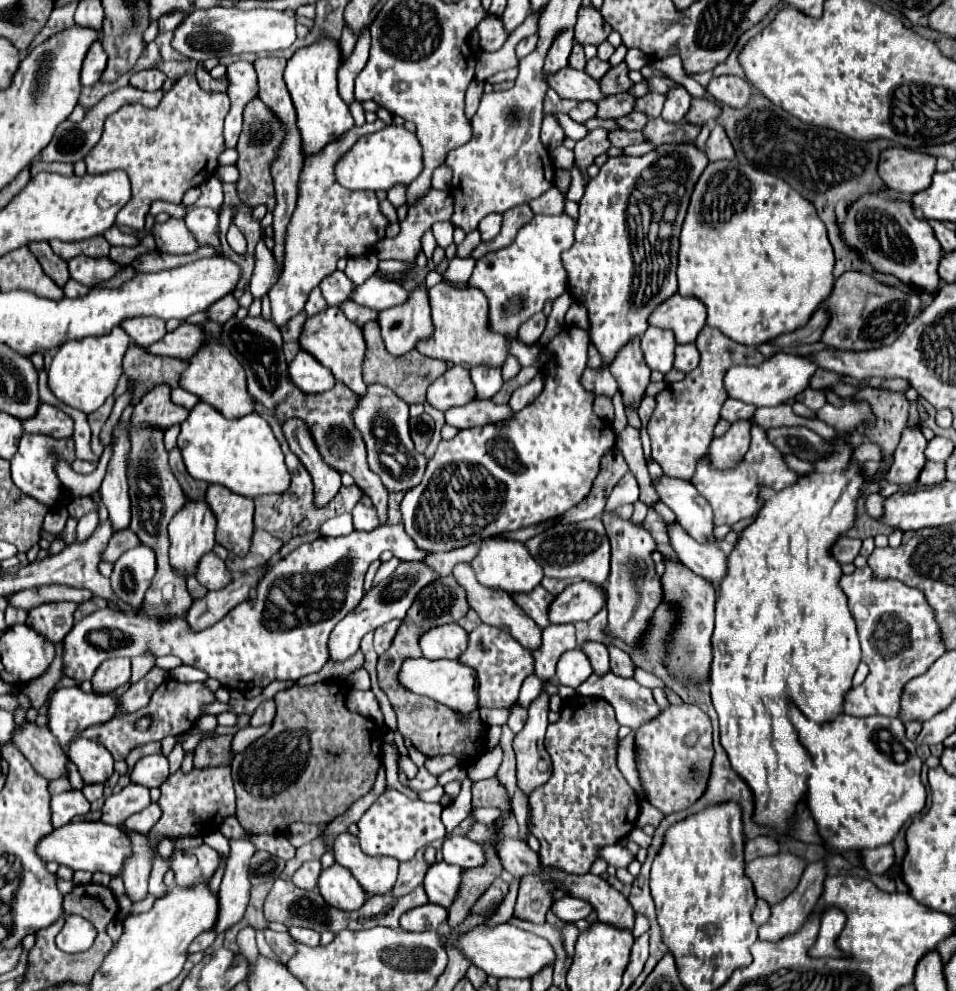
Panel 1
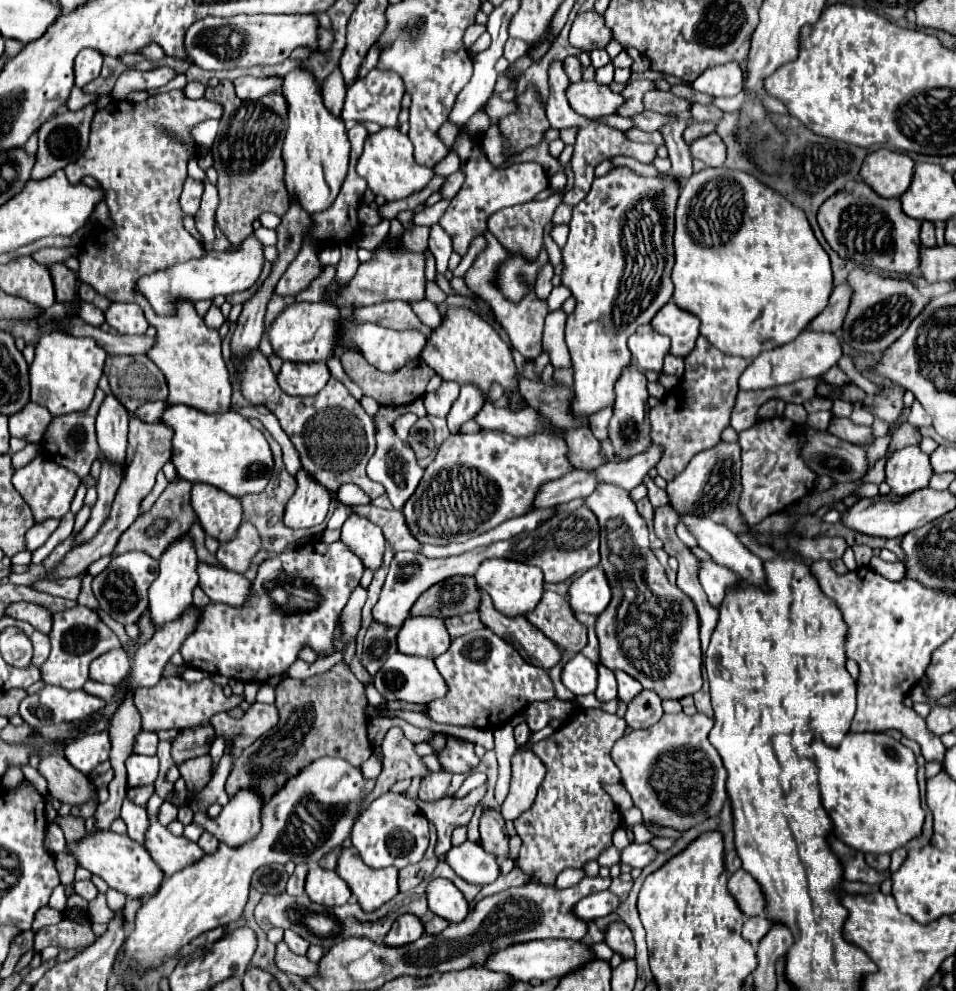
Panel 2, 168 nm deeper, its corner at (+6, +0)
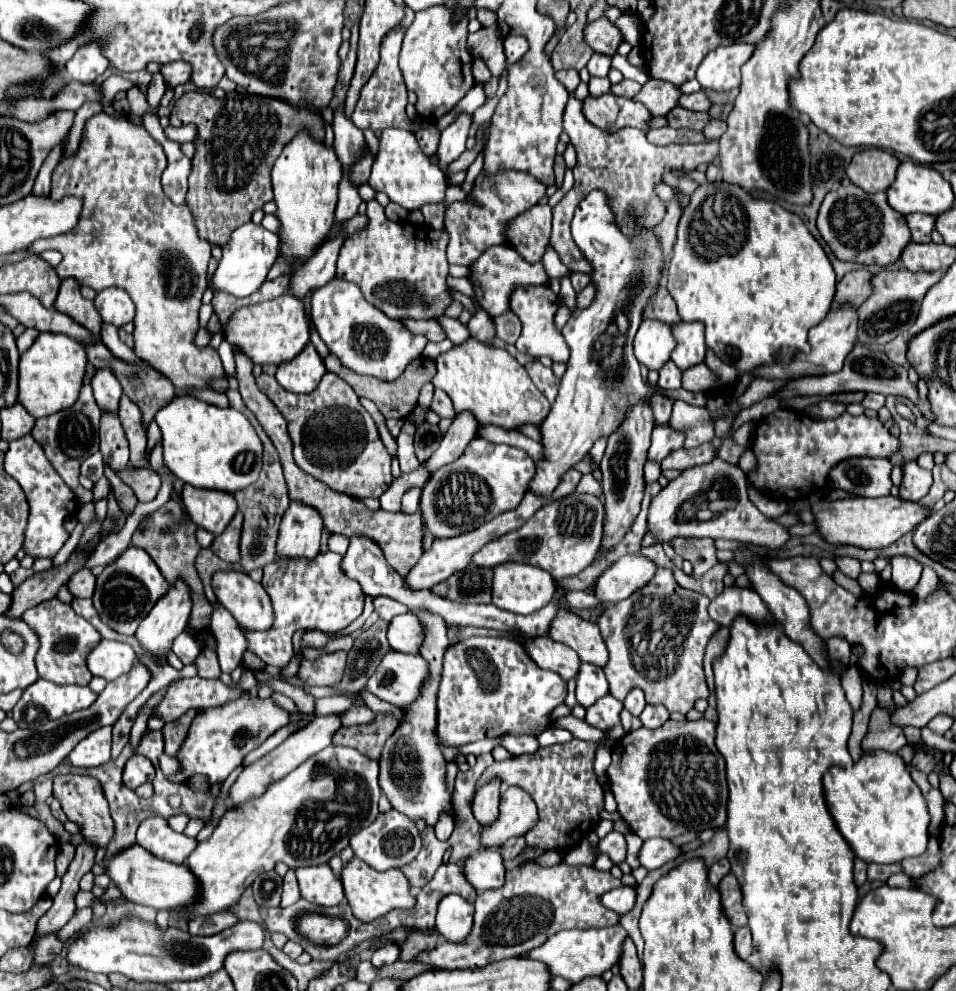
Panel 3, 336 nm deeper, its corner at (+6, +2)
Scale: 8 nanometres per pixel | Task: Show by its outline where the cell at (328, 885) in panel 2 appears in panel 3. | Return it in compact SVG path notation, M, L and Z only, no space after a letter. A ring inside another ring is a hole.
M327 864L297 868L295 872L305 900L319 906L337 906L345 898L341 878Z

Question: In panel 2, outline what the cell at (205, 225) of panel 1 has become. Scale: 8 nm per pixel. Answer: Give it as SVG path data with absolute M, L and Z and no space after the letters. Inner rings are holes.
M187 176L185 182L183 182L181 198L179 198L181 210L183 210L185 214L189 214L189 216L195 216L197 210L199 210L201 194L203 194L203 182L201 182L201 180L195 180L195 178L191 178L191 176Z

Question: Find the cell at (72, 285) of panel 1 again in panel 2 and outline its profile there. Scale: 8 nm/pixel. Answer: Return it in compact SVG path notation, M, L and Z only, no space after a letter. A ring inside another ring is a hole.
M83 302L81 304L81 312L79 312L79 316L87 322L87 324L91 324L91 326L101 326L103 322L105 322L105 316L103 316L103 312L97 308L97 306L93 306L93 304L89 304L89 302Z

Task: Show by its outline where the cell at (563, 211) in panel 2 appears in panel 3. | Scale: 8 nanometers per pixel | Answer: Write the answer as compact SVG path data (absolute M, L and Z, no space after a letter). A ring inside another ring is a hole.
M551 244L547 246L547 250L545 250L545 254L543 254L541 264L543 264L543 268L545 268L545 272L547 272L547 276L549 276L549 278L561 278L561 276L565 276L565 274L567 274L567 268L565 268L565 266L563 266L563 262L559 260L559 256L557 256L557 252L553 250L553 246L551 246Z

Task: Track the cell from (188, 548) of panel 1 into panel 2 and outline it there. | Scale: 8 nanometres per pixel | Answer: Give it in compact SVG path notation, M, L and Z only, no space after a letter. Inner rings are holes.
M185 536L173 542L161 556L159 564L159 578L149 586L149 616L155 628L161 628L165 622L177 620L193 604L193 588L197 586L197 554L191 538Z

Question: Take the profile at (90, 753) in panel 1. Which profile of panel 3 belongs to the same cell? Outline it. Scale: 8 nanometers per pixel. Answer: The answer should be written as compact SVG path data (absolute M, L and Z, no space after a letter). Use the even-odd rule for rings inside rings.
M103 726L83 738L69 754L73 766L101 766L111 758L111 726Z

